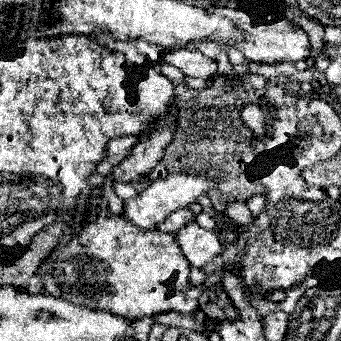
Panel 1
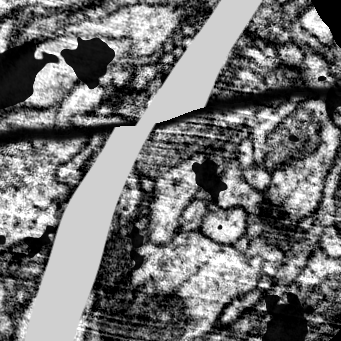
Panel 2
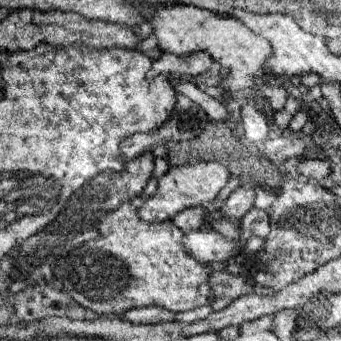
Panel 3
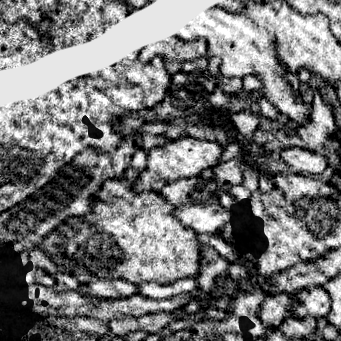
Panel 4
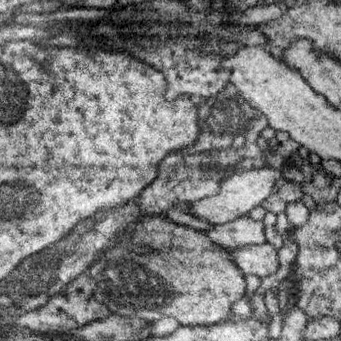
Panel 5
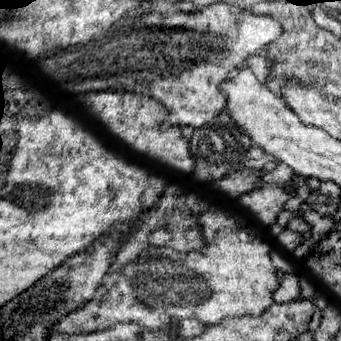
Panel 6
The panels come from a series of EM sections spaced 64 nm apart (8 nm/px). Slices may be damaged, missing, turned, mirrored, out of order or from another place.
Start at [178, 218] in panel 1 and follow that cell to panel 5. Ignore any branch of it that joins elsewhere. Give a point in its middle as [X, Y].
[233, 235]

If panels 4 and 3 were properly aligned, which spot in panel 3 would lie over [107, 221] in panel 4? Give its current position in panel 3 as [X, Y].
[124, 247]

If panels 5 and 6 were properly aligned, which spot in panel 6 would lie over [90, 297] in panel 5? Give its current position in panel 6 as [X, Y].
[117, 299]

